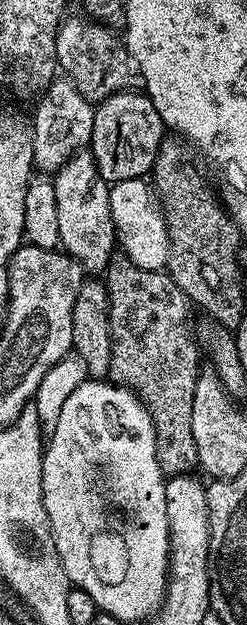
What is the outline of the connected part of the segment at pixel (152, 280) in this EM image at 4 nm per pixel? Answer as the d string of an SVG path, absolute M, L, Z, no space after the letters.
M114 252L103 274L105 290L109 296L109 326L111 327L111 363L108 380L134 393L142 393L155 407L155 439L157 440L157 458L162 473L177 477L180 473L192 474L198 468L195 451L195 434L191 431L191 407L195 399L195 383L199 376L197 357L199 346L194 330L189 329L189 309L191 302L185 293L174 283L165 271L147 271L147 267L138 267L131 263L125 254Z

